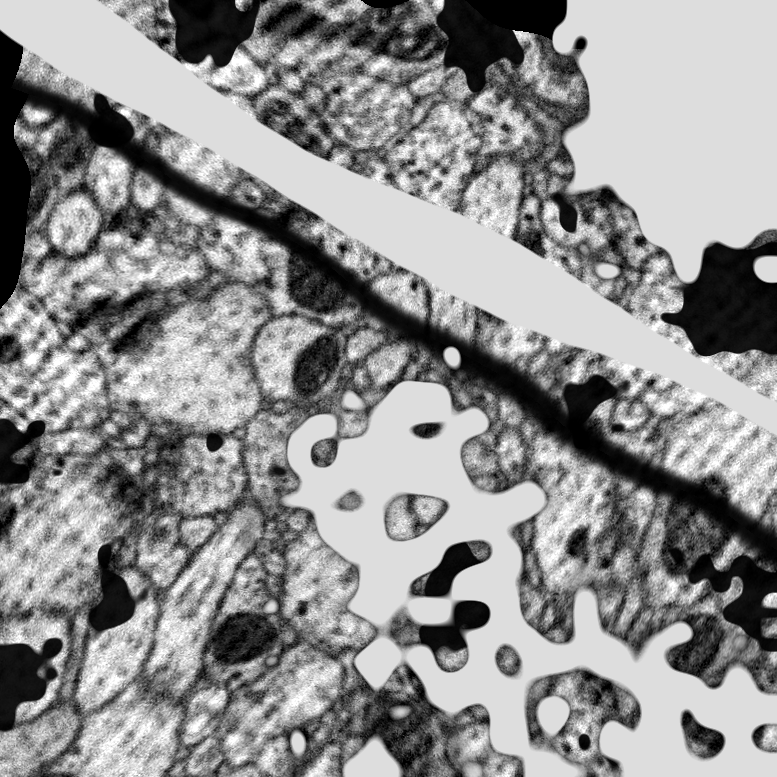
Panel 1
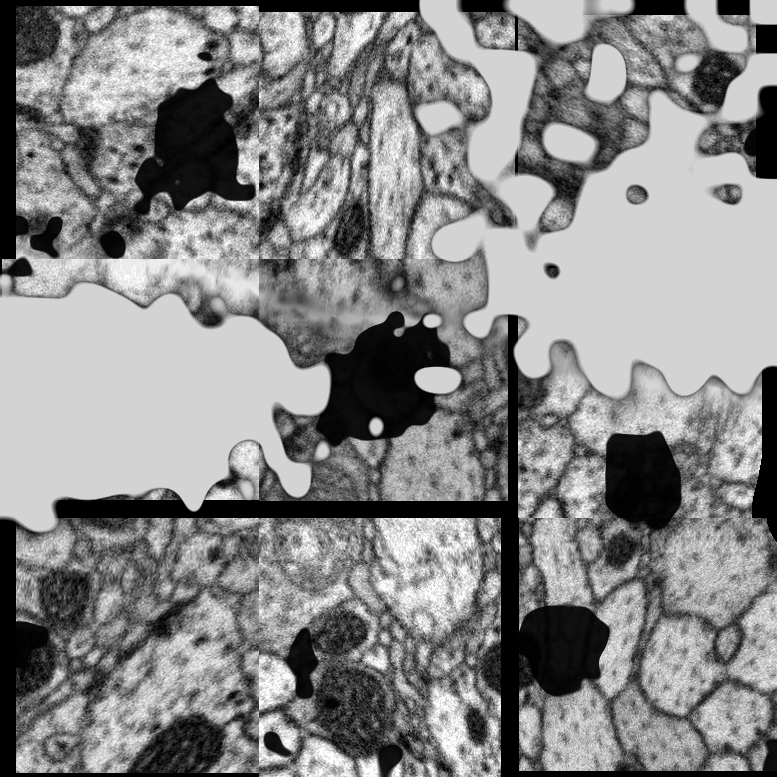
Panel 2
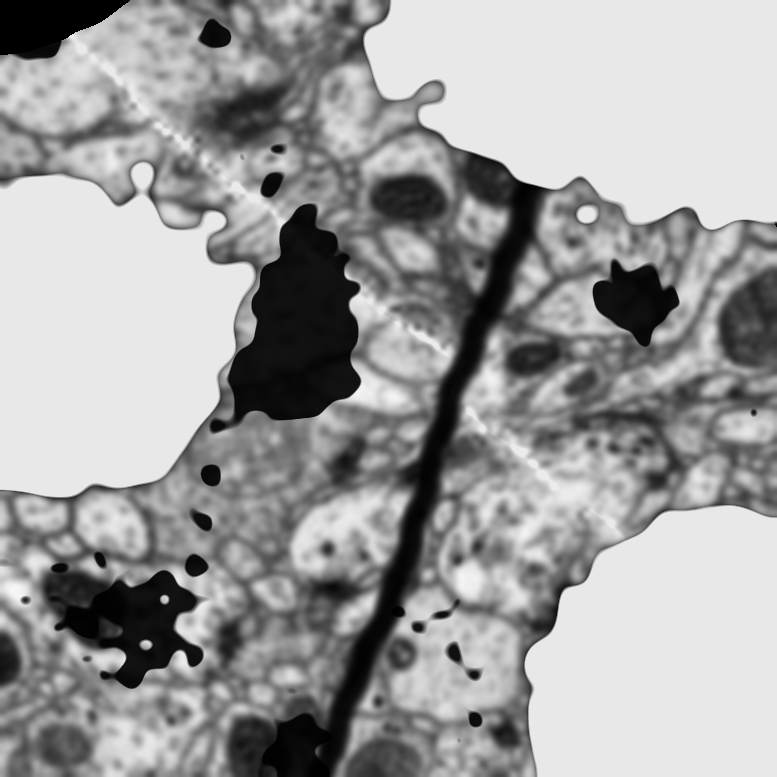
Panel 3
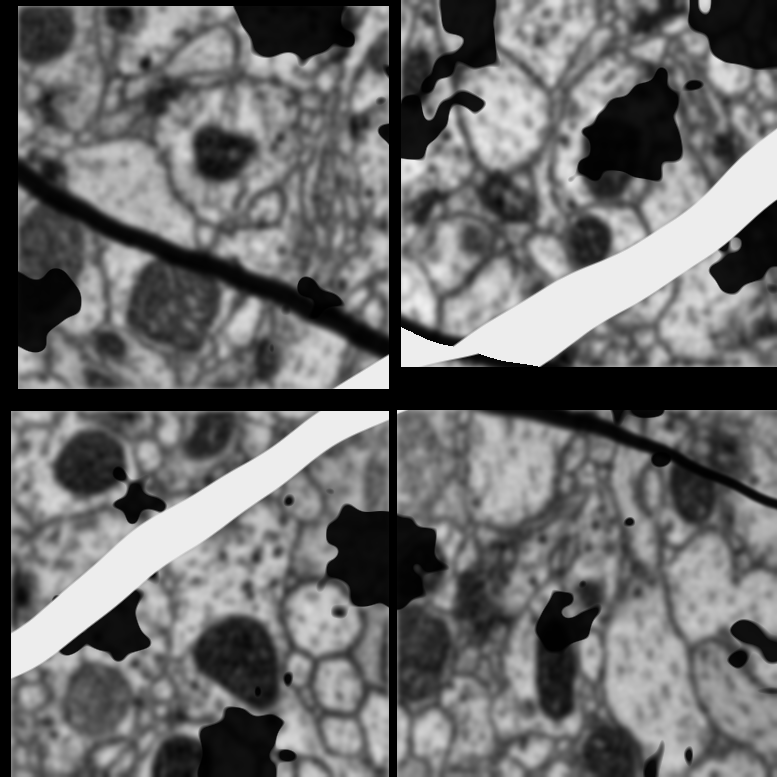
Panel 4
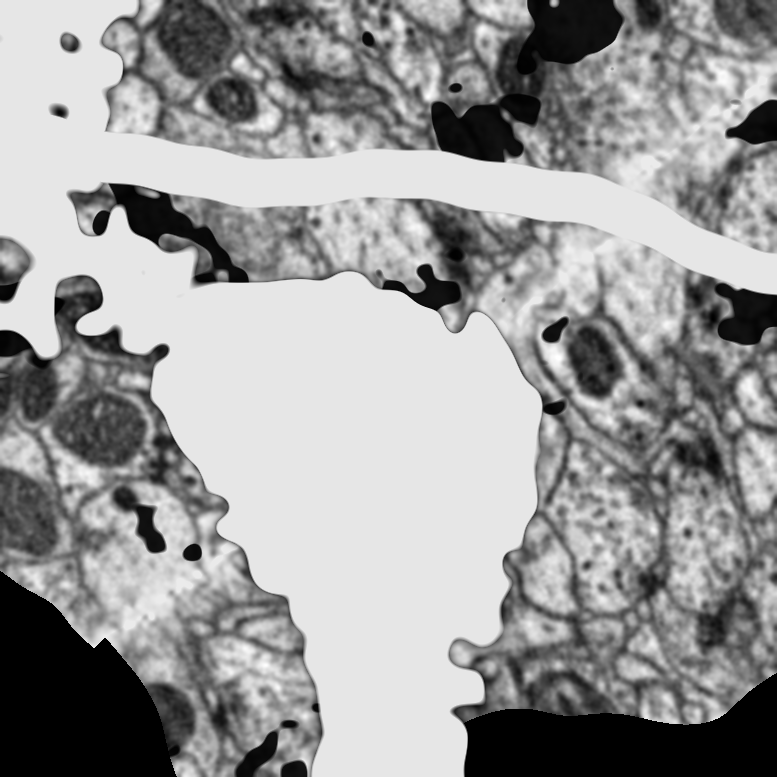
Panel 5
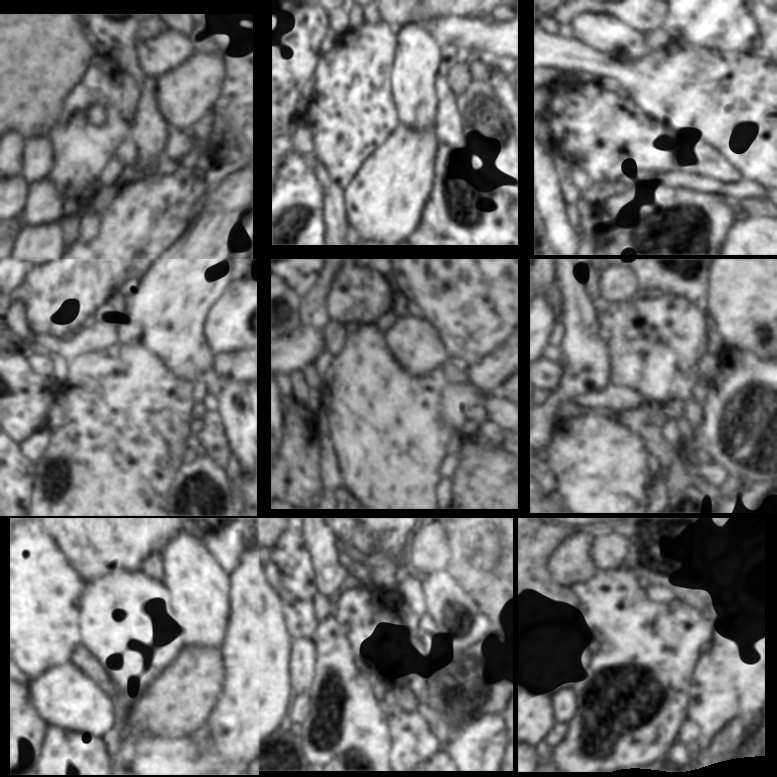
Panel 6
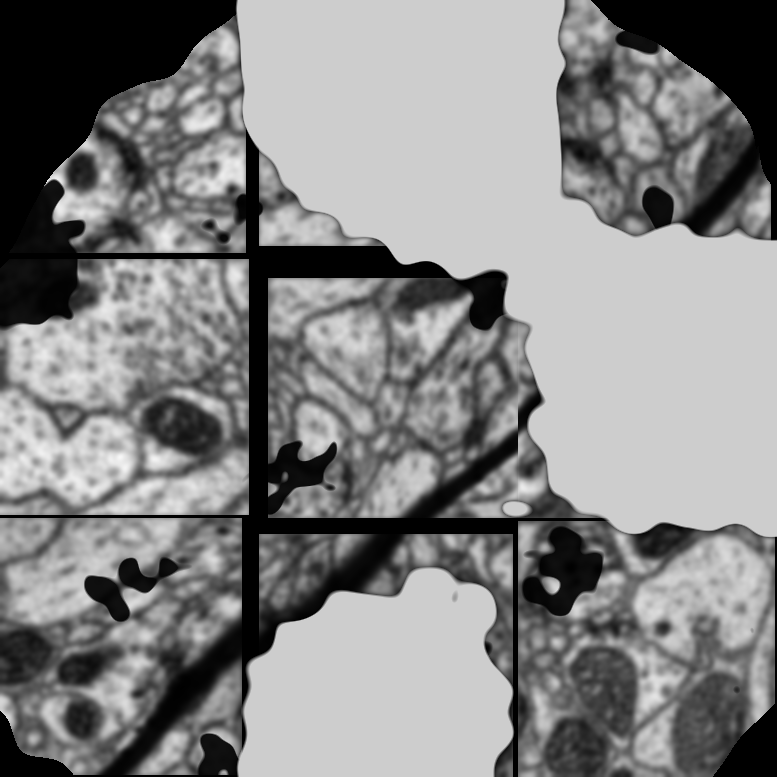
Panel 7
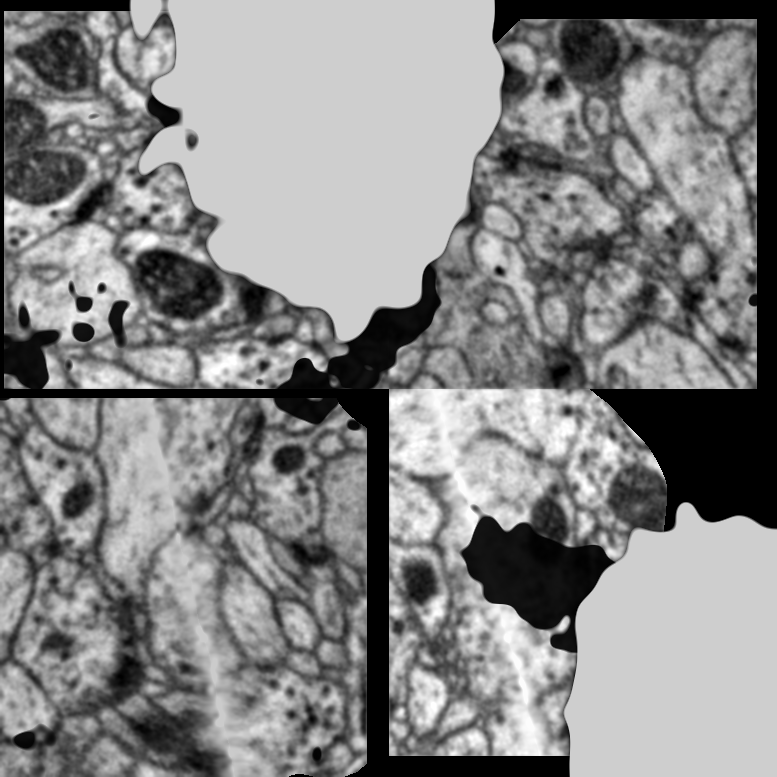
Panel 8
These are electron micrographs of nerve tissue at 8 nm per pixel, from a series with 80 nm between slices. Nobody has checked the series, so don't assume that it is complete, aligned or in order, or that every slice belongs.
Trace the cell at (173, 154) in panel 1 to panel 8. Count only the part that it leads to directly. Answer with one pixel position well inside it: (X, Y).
(251, 622)

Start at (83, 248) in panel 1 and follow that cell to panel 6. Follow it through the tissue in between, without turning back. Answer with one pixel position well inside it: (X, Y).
(36, 252)

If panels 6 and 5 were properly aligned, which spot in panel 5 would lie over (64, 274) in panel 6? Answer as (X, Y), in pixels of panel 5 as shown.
(766, 225)

